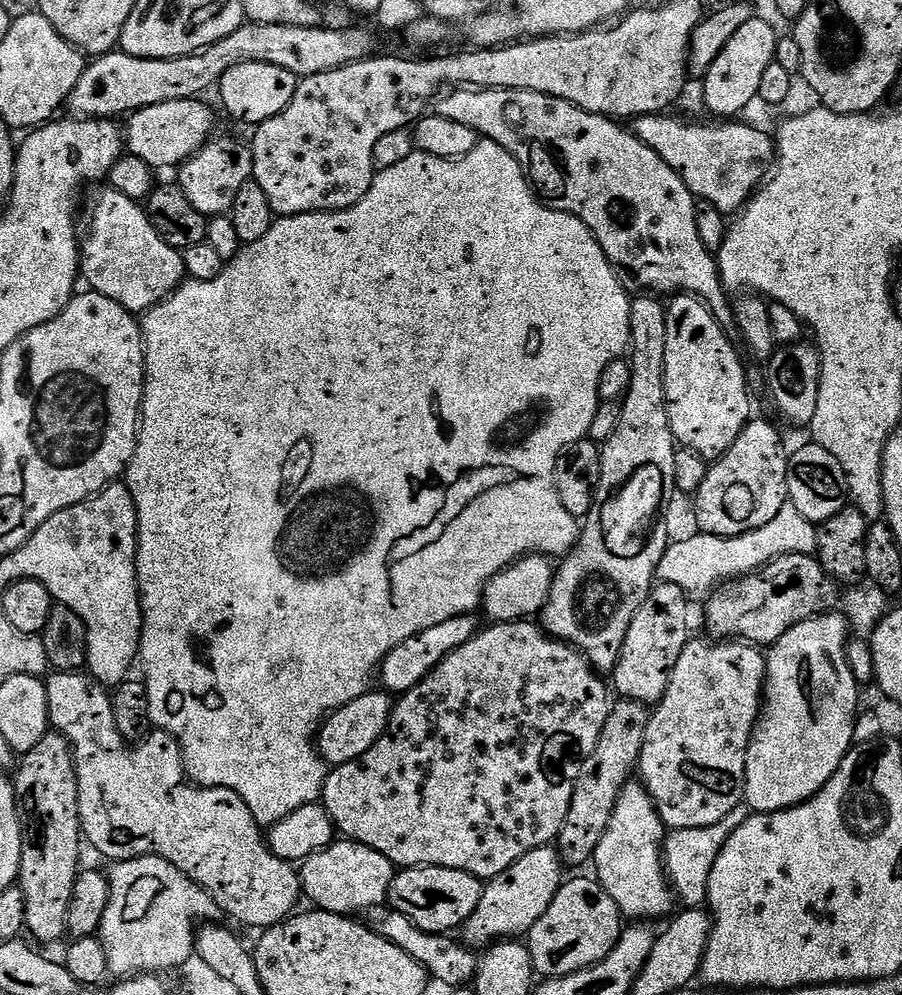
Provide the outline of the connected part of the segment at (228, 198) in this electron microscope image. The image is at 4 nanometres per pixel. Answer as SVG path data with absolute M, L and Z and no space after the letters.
M220 136L208 141L204 147L188 160L185 160L178 169L178 185L187 201L194 210L204 217L227 216L234 206L234 197L238 190L246 186L246 182L252 179L254 162L252 161L252 150L247 143L235 140L232 136Z

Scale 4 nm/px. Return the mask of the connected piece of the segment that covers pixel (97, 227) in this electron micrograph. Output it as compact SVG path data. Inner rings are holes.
M92 186L82 212L80 276L91 291L118 302L133 314L149 312L186 279L182 252L166 242L151 224L145 205L118 194L111 186Z

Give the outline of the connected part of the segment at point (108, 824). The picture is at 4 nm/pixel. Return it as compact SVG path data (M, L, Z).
M53 671L47 677L46 685L48 687L46 698L48 699L49 725L60 735L66 737L68 744L72 748L72 760L76 763L80 831L87 843L89 840L108 859L108 862L132 860L136 856L160 856L166 862L174 865L185 876L192 879L195 884L199 884L212 897L212 901L220 907L220 911L225 917L228 915L230 919L237 920L238 923L245 924L248 928L257 928L257 930L270 928L272 925L279 924L281 920L287 920L289 916L293 915L295 908L292 907L295 906L296 899L301 899L302 896L297 869L289 861L278 858L268 849L265 837L262 835L261 825L254 818L254 814L250 814L248 803L233 788L202 788L189 782L186 779L184 755L180 753L180 743L169 732L149 731L135 746L125 740L124 737L118 734L118 730L114 726L111 695L106 691L105 685L96 683L91 676L80 672Z

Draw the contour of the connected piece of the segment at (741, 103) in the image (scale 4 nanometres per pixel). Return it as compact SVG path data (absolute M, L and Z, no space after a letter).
M754 18L746 22L726 42L726 50L714 58L714 66L702 78L704 84L704 104L713 112L716 118L736 118L743 108L748 108L759 97L762 86L762 74L766 66L770 66L776 59L776 41L778 31L768 20Z

